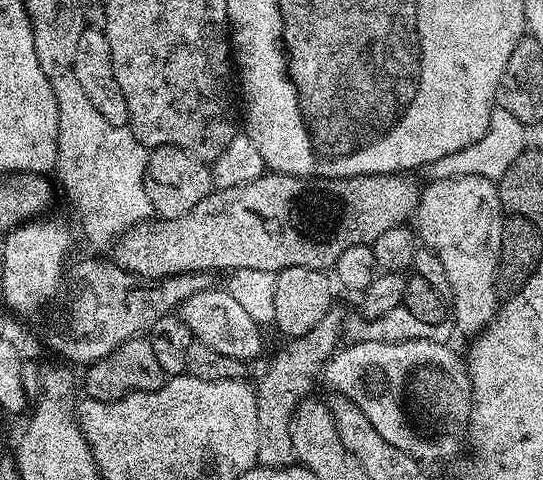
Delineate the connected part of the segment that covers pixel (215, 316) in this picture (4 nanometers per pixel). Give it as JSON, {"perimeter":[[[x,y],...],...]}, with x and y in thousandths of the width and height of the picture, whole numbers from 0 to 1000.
{"perimeter":[[[387,596],[352,613],[352,621],[333,631],[330,656],[333,669],[352,688],[361,715],[389,721],[389,729],[398,729],[401,738],[418,738],[418,746],[460,754],[481,733],[483,677],[440,638],[413,598]]]}

